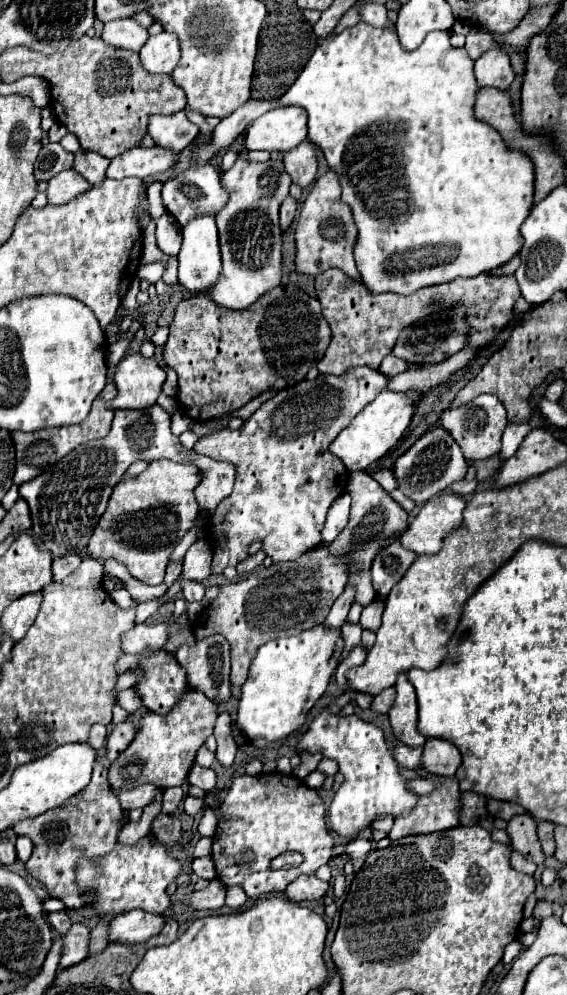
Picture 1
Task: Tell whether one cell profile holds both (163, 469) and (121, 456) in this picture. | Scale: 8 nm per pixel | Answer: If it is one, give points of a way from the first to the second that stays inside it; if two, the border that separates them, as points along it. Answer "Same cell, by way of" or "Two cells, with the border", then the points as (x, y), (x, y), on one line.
Two cells, with the border (149, 463), (157, 460), (170, 460), (176, 463), (198, 466), (204, 474), (204, 480), (194, 490), (200, 511)

